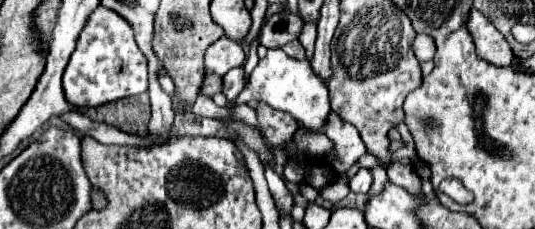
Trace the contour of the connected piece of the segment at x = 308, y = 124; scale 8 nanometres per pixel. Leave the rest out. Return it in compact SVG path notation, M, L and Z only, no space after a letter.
M268 50L268 54L258 62L248 82L256 100L266 102L274 110L282 110L292 114L298 122L304 124L306 130L320 130L332 112L330 94L326 84L312 72L308 60L292 60L282 50Z

